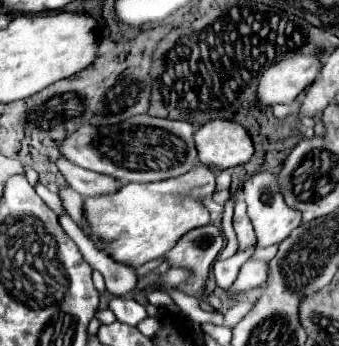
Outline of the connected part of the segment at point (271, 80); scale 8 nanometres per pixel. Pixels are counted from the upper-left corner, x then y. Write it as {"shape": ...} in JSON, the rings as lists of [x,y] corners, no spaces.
{"shape":[[[293,56],[269,66],[259,76],[257,106],[271,106],[275,102],[291,104],[317,78],[319,70],[321,62],[315,56]]]}

